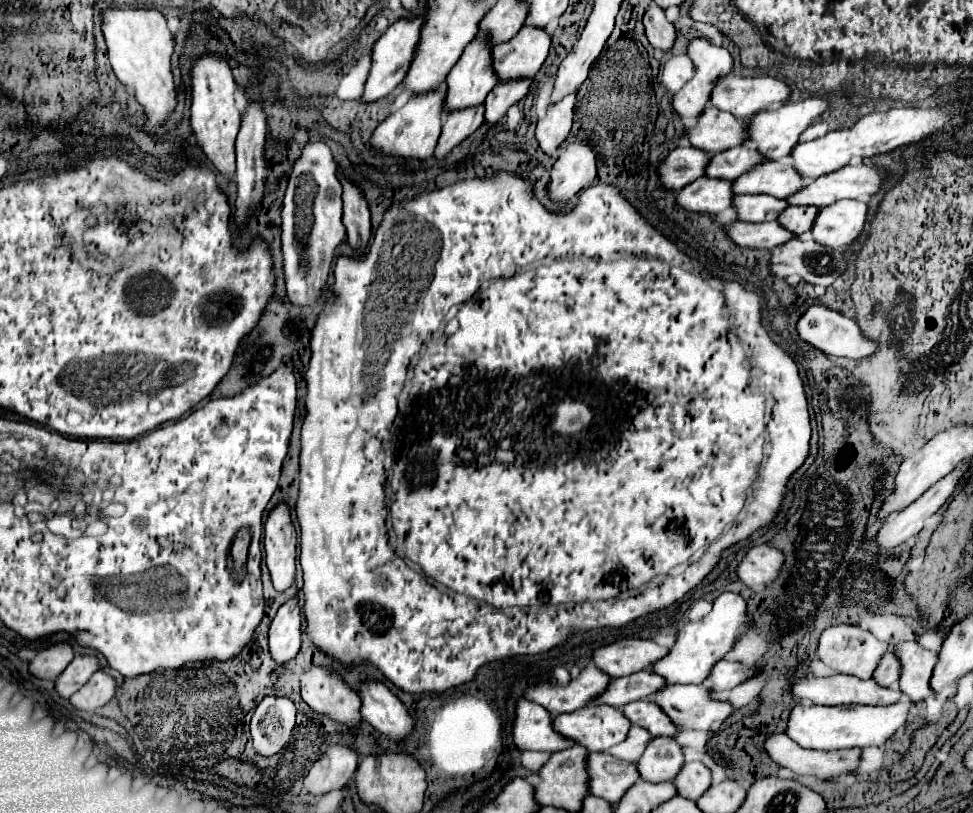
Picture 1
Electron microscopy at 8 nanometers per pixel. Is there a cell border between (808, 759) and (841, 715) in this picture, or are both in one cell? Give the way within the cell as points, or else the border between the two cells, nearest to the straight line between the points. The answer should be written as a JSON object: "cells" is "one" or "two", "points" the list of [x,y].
{"cells":"two","points":[[786,733],[802,748],[826,752],[850,748],[860,749]]}

